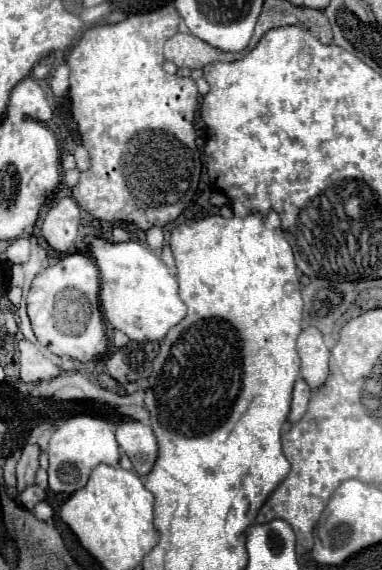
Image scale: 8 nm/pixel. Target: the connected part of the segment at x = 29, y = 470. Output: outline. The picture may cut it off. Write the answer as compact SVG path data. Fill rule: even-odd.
M26 445L22 449L22 457L16 467L16 479L18 479L18 491L24 491L26 487L36 483L36 471L38 471L38 445Z

